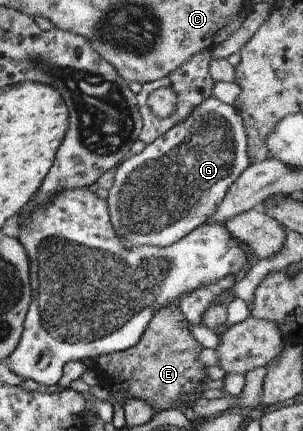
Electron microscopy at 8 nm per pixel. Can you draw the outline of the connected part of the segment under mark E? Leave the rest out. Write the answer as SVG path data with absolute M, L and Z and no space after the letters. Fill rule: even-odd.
M163 305L162 309L159 309L150 319L142 337L135 346L118 353L100 355L92 362L91 368L97 374L99 384L111 394L110 399L113 398L121 406L124 405L124 395L132 395L132 397L142 399L148 405L152 405L152 409L156 412L179 408L187 413L187 407L182 408L181 406L188 406L194 399L201 397L200 381L208 378L206 366L198 361L198 353L201 348L188 331L188 322L177 305Z

